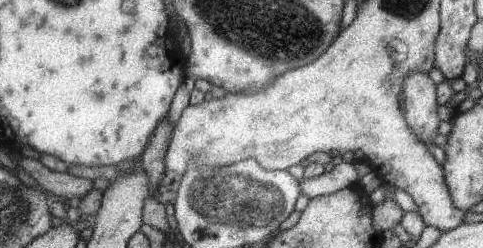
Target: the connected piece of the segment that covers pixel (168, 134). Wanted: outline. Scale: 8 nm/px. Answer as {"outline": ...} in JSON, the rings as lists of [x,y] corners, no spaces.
{"outline":[[[168,114],[156,127],[153,137],[150,139],[149,145],[145,151],[139,156],[142,168],[146,171],[150,181],[149,187],[153,192],[158,189],[164,173],[166,173],[166,153],[168,151],[169,141],[173,134],[173,128],[168,119]]]}

